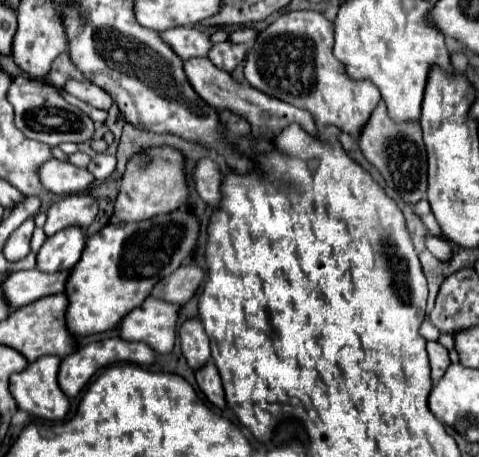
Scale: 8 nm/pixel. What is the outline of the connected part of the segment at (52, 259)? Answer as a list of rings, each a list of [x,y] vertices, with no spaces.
[[[68,228],[50,236],[36,254],[36,268],[46,274],[70,270],[80,260],[84,242],[86,236],[80,228]]]

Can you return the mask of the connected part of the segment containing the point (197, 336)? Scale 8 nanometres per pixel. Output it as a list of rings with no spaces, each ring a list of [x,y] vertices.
[[[188,318],[180,326],[180,344],[182,354],[194,370],[210,360],[210,340],[198,318]]]

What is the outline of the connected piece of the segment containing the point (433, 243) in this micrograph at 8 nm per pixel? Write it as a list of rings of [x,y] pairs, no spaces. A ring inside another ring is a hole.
[[[432,238],[426,242],[426,246],[430,248],[430,252],[438,258],[438,260],[450,260],[450,246],[448,242],[442,242],[438,238]]]

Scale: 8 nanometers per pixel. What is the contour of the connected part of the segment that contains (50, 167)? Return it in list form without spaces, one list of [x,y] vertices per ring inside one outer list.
[[[48,160],[40,168],[40,180],[46,190],[68,196],[68,194],[86,192],[96,178],[92,178],[92,172],[86,168],[78,168],[70,162]]]

